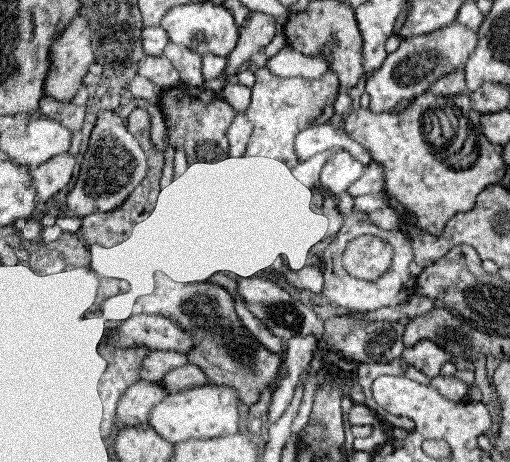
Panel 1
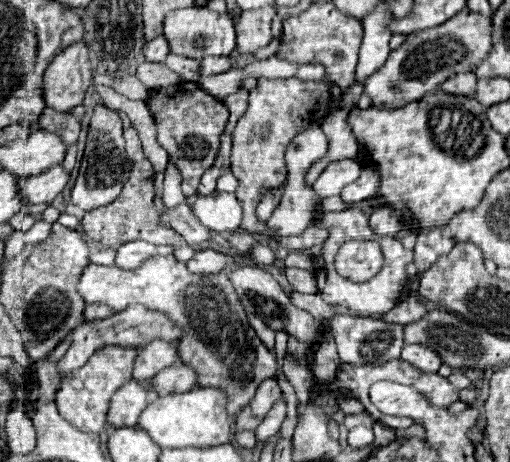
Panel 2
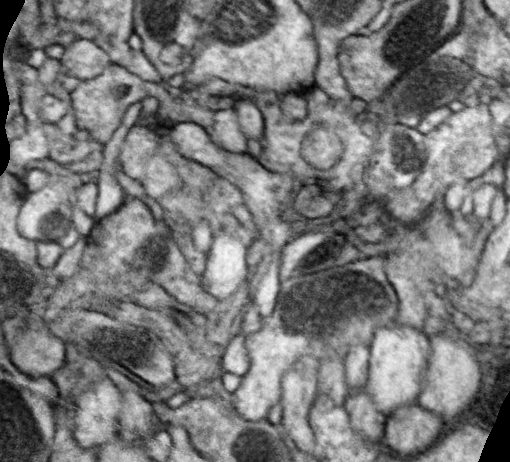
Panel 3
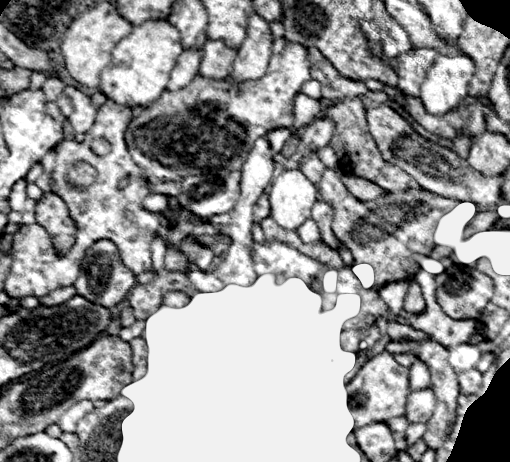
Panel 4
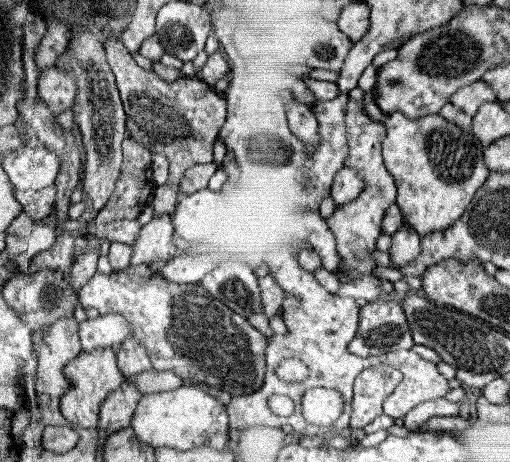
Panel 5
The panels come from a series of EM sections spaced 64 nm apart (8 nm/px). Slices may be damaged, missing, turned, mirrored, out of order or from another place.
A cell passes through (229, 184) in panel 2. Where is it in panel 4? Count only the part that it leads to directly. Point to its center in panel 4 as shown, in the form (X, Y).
(309, 233)

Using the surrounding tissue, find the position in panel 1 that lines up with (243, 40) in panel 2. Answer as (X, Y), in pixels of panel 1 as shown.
(244, 38)

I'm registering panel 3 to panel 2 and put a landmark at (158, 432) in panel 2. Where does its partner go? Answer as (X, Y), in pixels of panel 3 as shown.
(399, 393)

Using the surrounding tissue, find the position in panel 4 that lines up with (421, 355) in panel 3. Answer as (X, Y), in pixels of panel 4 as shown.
(114, 76)

